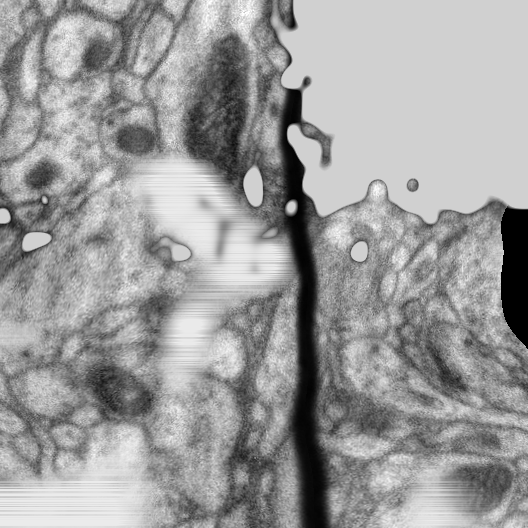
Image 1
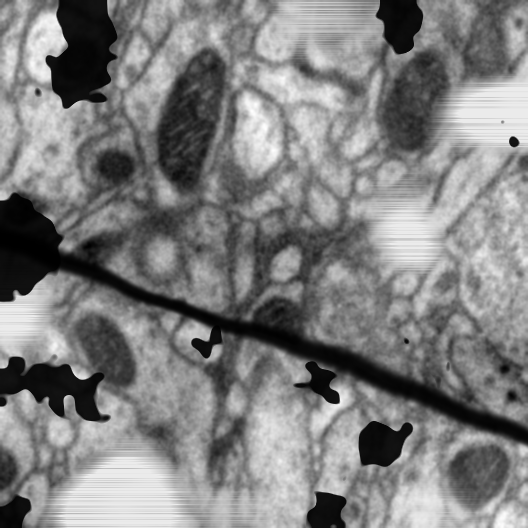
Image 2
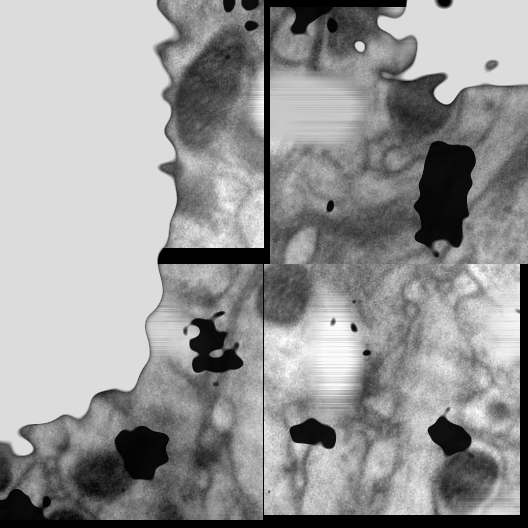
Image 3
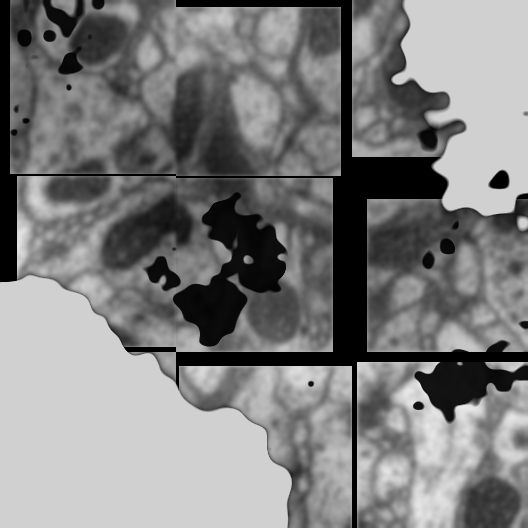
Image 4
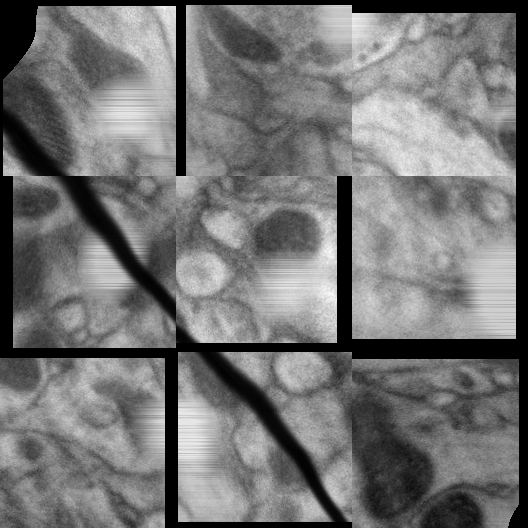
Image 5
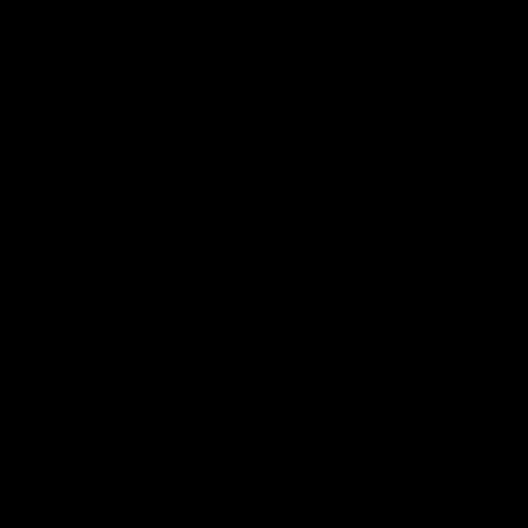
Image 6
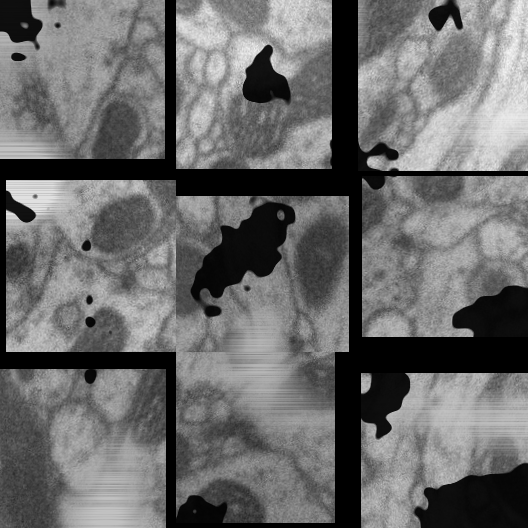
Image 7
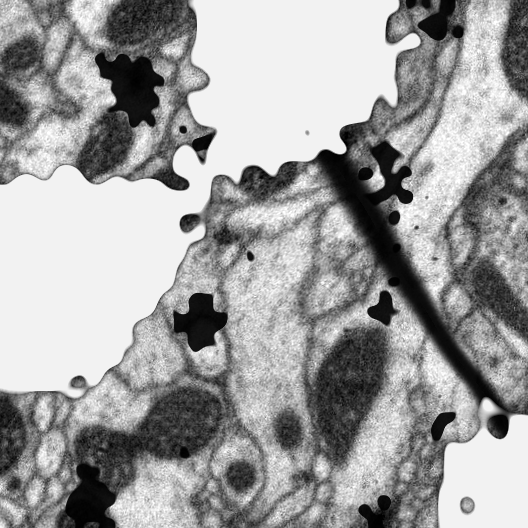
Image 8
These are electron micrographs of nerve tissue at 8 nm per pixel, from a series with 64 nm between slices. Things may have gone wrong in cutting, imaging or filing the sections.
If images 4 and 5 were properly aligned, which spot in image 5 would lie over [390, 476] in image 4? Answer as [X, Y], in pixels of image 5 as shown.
[499, 212]

